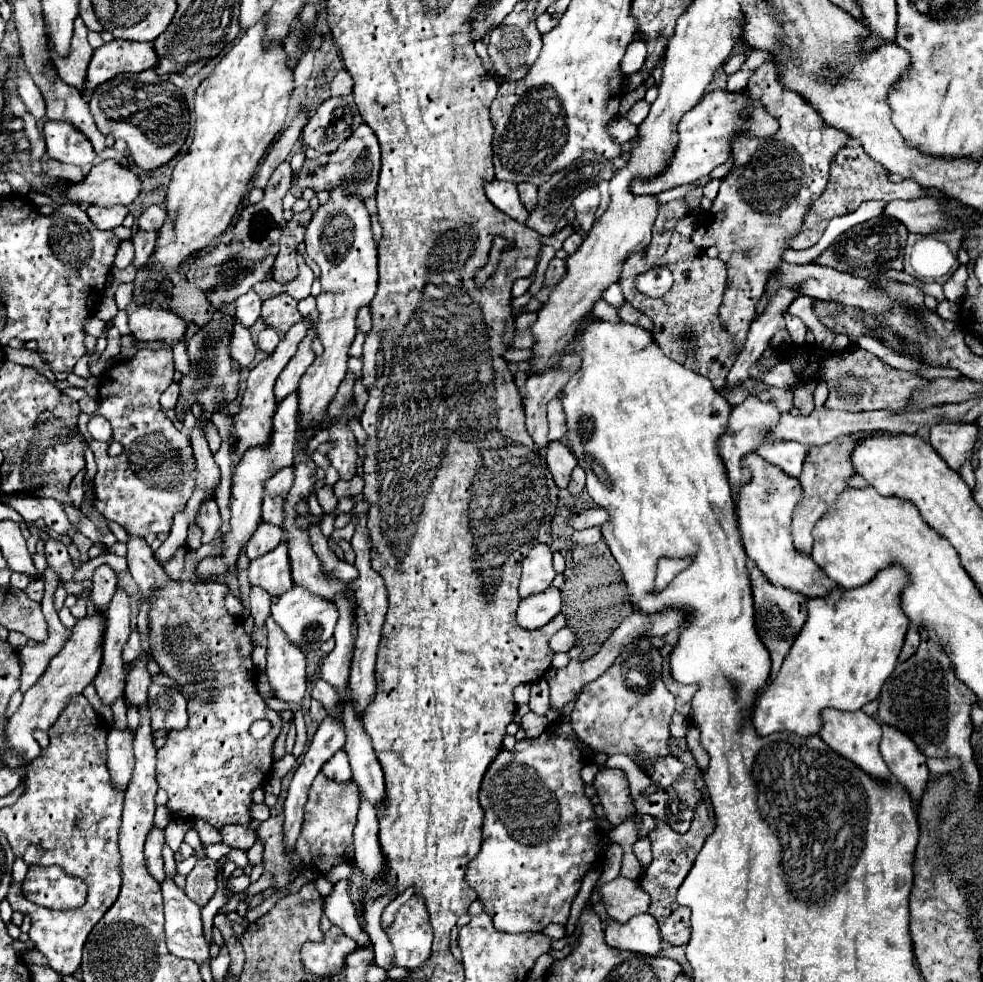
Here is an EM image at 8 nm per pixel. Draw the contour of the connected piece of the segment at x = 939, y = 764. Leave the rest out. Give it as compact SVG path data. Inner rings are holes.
M927 759L927 767L933 775L941 775L941 773L955 773L959 771L959 759Z

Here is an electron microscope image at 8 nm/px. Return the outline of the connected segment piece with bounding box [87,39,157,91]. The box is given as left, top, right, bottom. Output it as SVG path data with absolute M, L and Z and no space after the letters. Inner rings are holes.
M113 39L95 51L87 71L87 91L93 91L97 85L119 73L141 73L153 69L155 63L157 59L151 43Z

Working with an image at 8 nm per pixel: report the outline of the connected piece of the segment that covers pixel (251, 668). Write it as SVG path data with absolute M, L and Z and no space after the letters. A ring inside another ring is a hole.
M129 535L127 541L127 565L133 575L133 579L139 583L141 593L151 603L149 613L149 641L151 641L151 657L159 663L161 671L173 679L177 679L177 665L183 671L195 671L201 675L199 681L193 683L181 683L181 687L195 695L195 699L189 701L189 723L183 731L169 731L167 743L157 751L157 781L159 787L167 791L169 795L169 811L183 819L205 819L211 825L223 827L229 823L237 825L249 825L249 805L251 805L251 793L253 789L261 787L271 771L273 757L271 749L281 733L281 717L273 709L267 707L263 697L257 691L255 685L255 665L251 661L253 653L253 641L245 633L241 621L227 613L225 609L225 595L229 593L229 587L225 583L207 581L207 583L191 583L191 581L171 581L159 561L153 557L151 547L145 543L143 537ZM153 585L159 585L157 591L153 591ZM257 719L269 719L271 731L263 739L253 739L249 733L249 727Z

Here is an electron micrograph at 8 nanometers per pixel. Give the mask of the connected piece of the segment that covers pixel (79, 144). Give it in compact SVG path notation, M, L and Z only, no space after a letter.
M47 121L43 135L47 141L47 155L55 161L83 167L93 163L97 157L91 141L67 121Z

